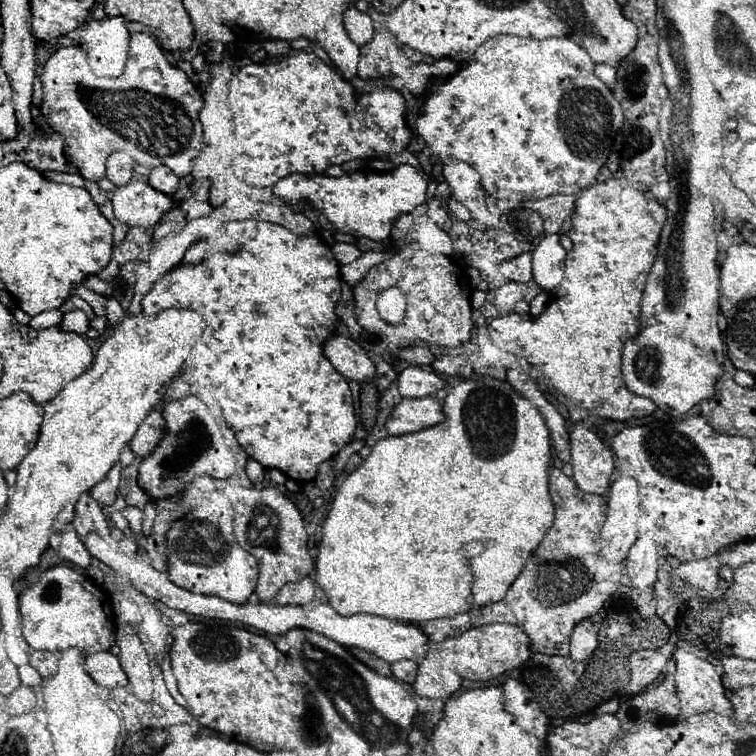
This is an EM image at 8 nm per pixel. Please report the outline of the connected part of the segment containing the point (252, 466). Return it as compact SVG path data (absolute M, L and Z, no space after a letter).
M250 460L250 462L248 462L248 466L246 466L246 474L248 474L248 478L256 484L256 482L264 476L264 466L262 466L262 464L258 464L256 460Z

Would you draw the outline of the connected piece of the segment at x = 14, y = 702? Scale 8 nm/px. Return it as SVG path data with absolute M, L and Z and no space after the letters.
M20 686L20 688L16 688L8 696L6 704L8 704L8 712L14 714L14 716L16 714L32 712L34 710L34 704L36 704L36 692L32 688L28 688L28 686Z

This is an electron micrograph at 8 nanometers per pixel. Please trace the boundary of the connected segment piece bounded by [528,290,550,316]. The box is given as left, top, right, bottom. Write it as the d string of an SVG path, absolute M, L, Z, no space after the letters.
M542 290L542 292L540 292L540 294L530 302L530 310L528 310L528 312L530 312L532 316L540 316L540 314L542 314L542 310L546 308L548 300L550 300L550 294Z

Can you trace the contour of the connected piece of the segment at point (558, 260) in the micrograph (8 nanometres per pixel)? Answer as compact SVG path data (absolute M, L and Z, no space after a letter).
M558 234L544 236L532 252L534 282L544 290L554 290L564 280L566 250L558 242Z

